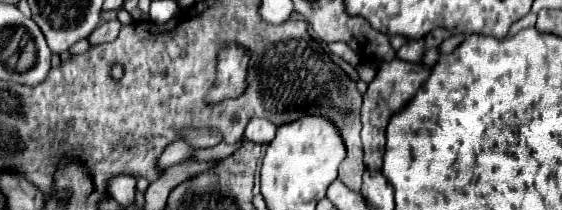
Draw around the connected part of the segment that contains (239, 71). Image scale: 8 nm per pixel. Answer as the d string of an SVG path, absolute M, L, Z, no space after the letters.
M234 44L218 54L218 80L216 80L216 88L212 88L210 94L206 96L208 102L234 98L240 92L244 92L248 58L250 58L248 52Z

